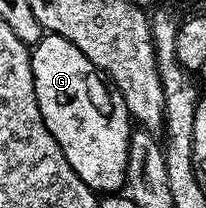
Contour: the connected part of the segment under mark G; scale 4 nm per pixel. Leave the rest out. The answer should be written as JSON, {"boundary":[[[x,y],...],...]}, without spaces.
{"boundary":[[[45,33],[44,37],[31,47],[30,53],[38,108],[42,112],[44,126],[50,128],[50,136],[54,136],[58,148],[62,148],[62,156],[66,156],[70,168],[74,168],[76,175],[93,192],[119,191],[125,185],[124,177],[128,167],[128,109],[117,101],[100,71],[94,64],[90,64],[90,60],[86,60],[86,56],[82,56],[78,48],[74,48],[74,44],[70,44],[70,40],[57,34]]]}

